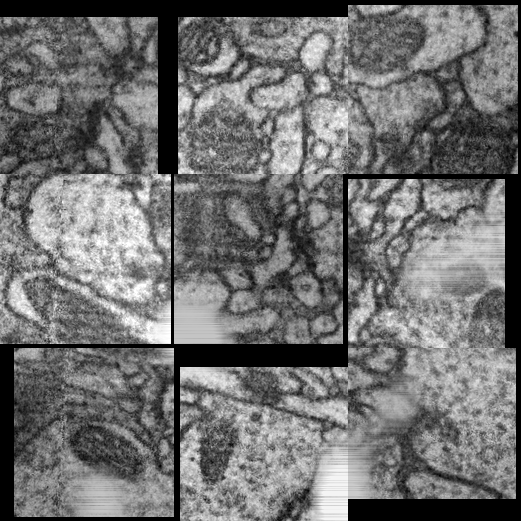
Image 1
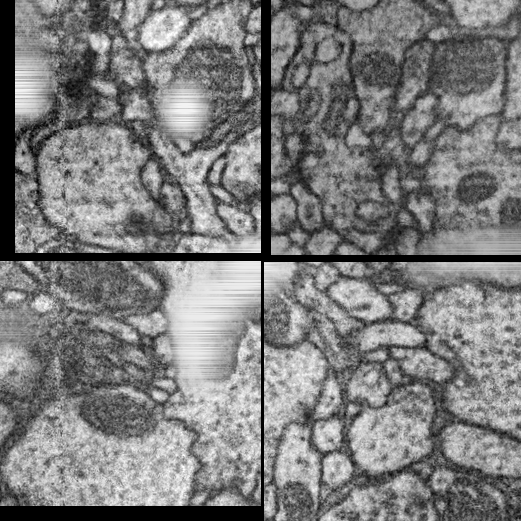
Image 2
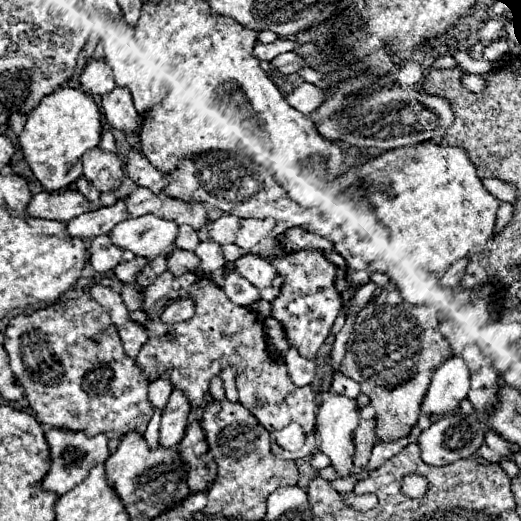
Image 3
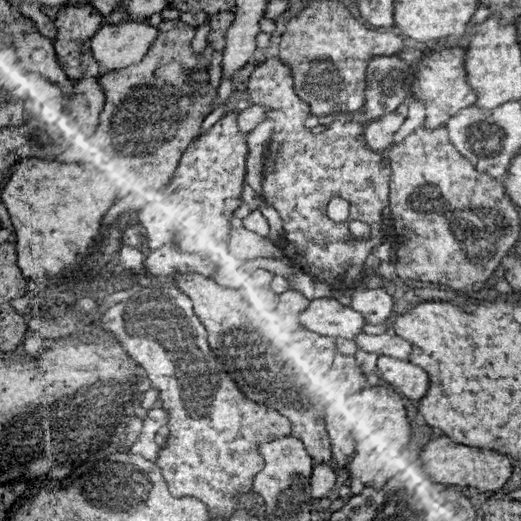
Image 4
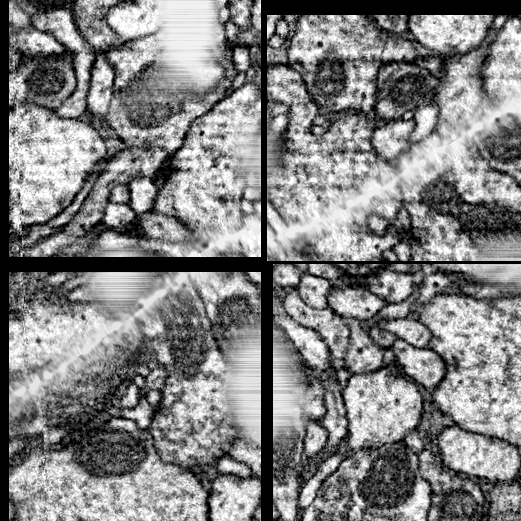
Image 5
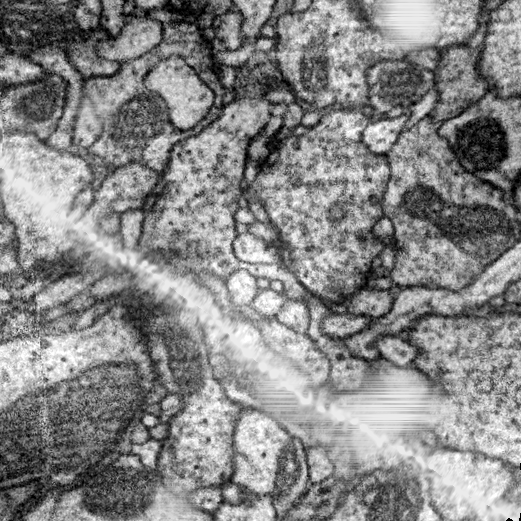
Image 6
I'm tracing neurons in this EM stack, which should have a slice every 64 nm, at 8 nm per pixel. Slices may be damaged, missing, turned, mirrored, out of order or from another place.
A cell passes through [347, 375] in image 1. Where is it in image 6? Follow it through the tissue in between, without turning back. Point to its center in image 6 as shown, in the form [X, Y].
[339, 326]

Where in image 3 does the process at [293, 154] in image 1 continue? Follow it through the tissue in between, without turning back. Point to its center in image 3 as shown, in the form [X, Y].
[336, 417]

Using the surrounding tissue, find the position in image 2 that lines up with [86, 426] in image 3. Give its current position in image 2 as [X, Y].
[506, 148]

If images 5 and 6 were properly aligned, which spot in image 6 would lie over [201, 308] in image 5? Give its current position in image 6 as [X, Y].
[206, 337]

